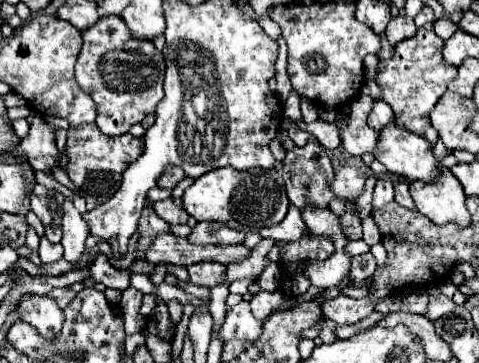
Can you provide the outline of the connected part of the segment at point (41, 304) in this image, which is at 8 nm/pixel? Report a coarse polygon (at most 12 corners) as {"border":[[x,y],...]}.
{"border":[[32,294],[16,306],[18,320],[54,342],[64,310],[50,296]]}

